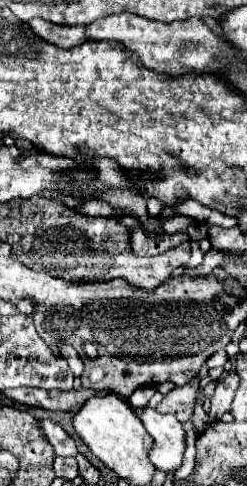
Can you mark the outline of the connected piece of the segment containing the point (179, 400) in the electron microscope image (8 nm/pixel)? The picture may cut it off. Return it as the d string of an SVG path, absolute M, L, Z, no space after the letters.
M194 377L194 381L190 381L190 385L182 385L182 387L170 391L162 399L162 403L156 411L172 413L180 423L190 421L190 417L194 413L194 405L196 405L196 389L198 389L198 377Z

